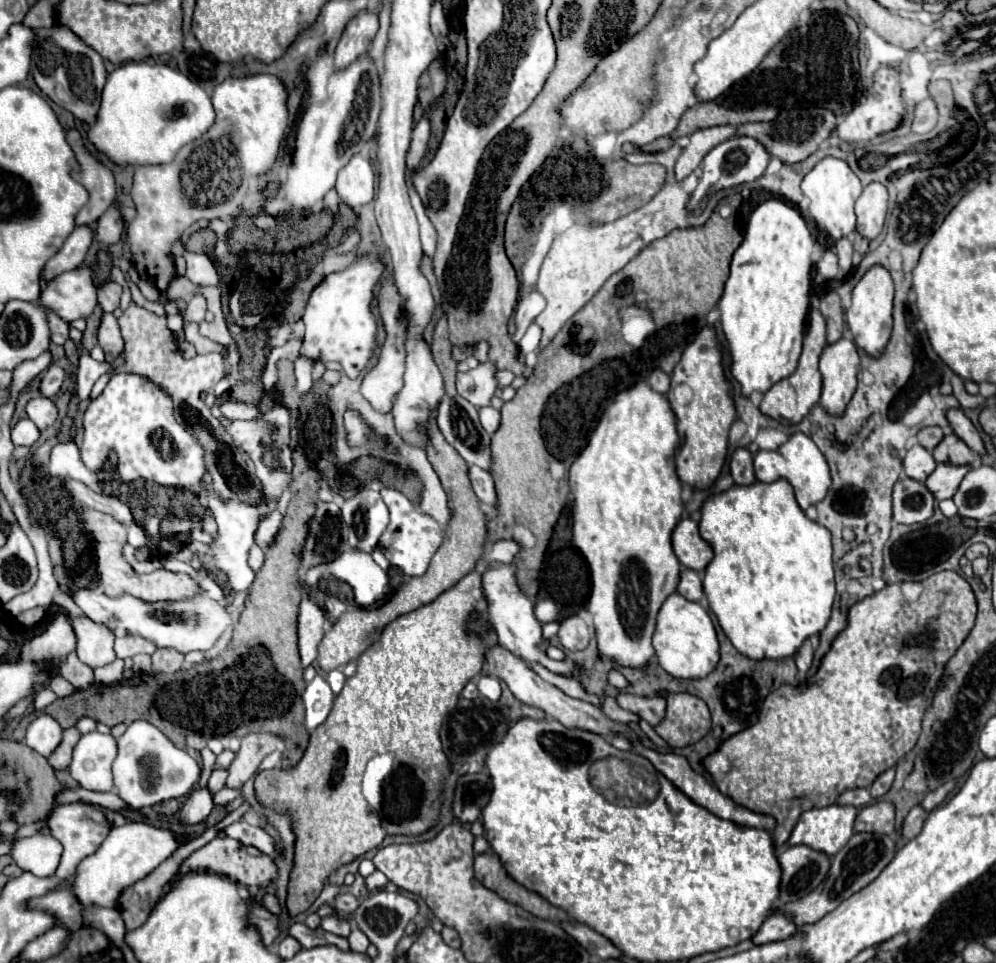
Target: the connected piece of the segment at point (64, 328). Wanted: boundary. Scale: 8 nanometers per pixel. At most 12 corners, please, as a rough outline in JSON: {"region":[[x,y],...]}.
{"region":[[48,316],[52,340],[64,344],[68,340],[68,322],[60,316]]}

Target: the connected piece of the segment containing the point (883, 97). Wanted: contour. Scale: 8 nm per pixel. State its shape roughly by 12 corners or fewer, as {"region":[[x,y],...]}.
{"region":[[880,68],[866,100],[838,122],[848,144],[894,130],[904,116],[898,72]]}

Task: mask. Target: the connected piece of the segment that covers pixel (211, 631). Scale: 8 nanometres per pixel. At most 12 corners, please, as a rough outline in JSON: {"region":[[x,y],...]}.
{"region":[[96,588],[72,598],[116,638],[208,652],[232,624],[204,594],[146,602]]}

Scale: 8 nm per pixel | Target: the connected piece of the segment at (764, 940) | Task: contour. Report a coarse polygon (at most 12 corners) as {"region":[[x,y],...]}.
{"region":[[774,914],[750,938],[754,944],[770,944],[790,938],[796,926]]}

